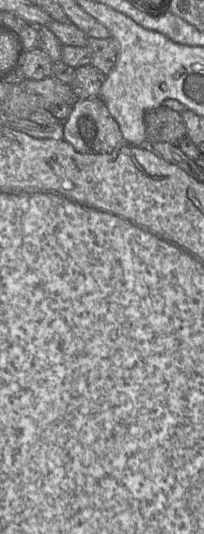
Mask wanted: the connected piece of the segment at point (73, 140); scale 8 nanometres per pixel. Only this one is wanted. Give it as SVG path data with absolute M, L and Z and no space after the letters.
M99 97L77 99L62 124L63 140L80 153L108 153L125 143Z

